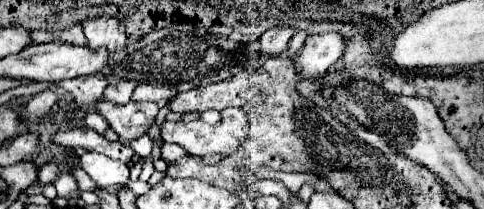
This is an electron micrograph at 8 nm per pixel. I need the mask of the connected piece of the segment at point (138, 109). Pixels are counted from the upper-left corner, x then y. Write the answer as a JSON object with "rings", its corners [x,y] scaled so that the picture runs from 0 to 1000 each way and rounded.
{"rings":[[[225,483],[200,493],[200,531],[225,579],[229,617],[246,646],[246,684],[271,694],[291,646],[304,646],[329,541],[324,493],[279,493],[233,502]]]}

